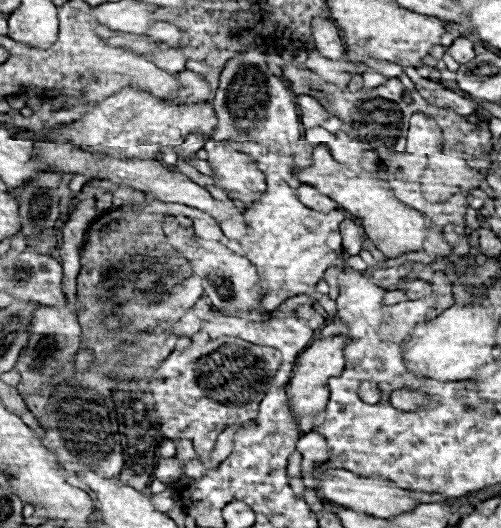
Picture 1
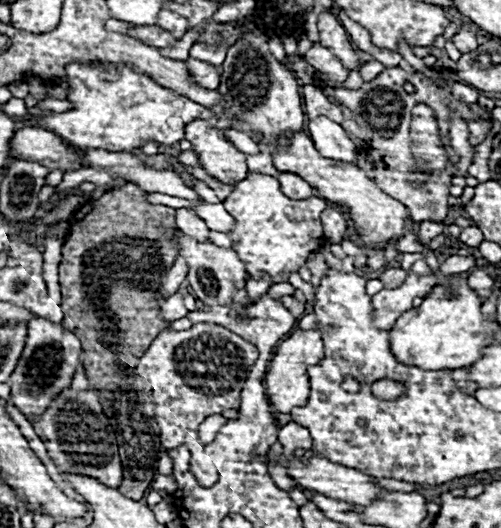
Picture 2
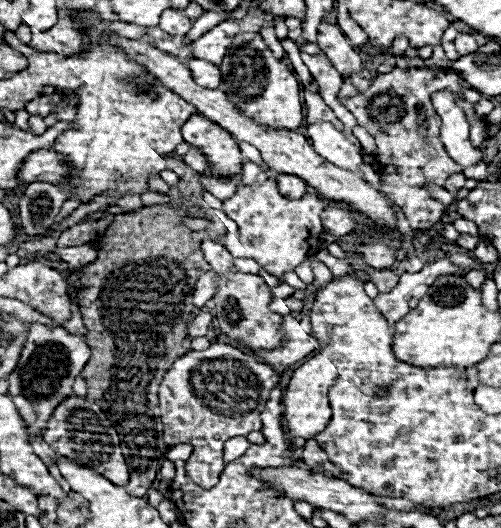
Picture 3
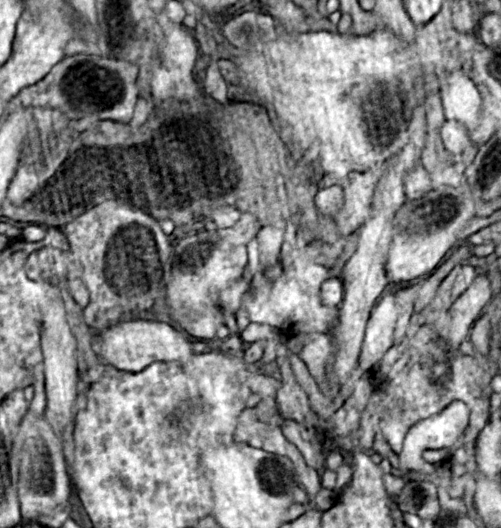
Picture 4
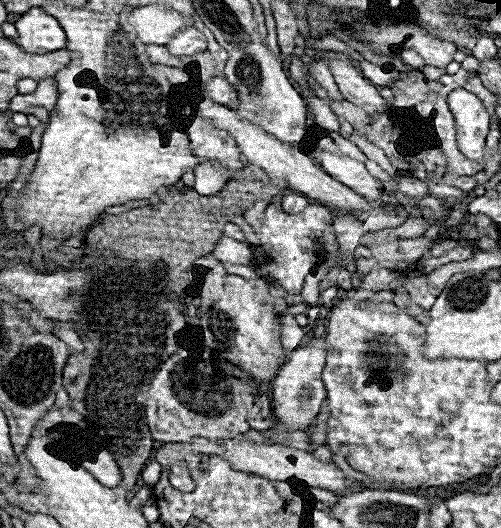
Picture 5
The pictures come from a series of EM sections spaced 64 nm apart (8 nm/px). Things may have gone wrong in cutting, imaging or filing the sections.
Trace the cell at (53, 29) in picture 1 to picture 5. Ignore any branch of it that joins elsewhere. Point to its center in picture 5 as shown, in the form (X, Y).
(40, 33)

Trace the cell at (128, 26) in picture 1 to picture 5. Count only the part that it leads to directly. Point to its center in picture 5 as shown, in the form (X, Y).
(155, 24)

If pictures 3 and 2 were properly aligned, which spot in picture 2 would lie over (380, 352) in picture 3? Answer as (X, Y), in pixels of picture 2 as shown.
(383, 351)

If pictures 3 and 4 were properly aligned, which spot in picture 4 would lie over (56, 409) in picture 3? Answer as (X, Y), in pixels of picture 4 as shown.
(61, 107)

